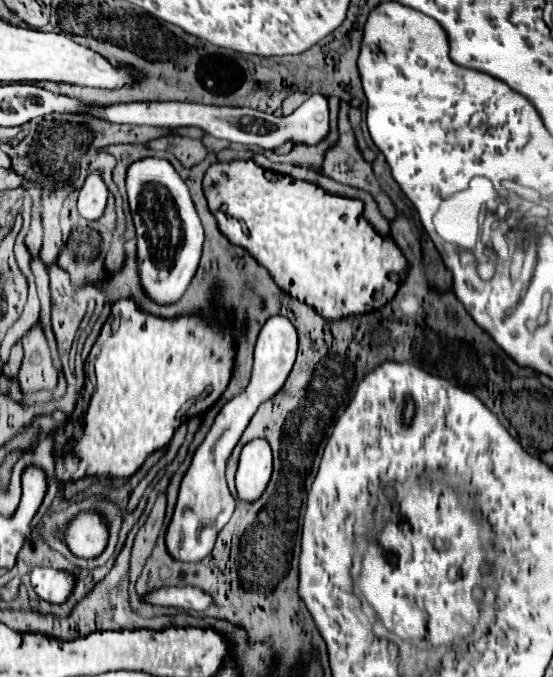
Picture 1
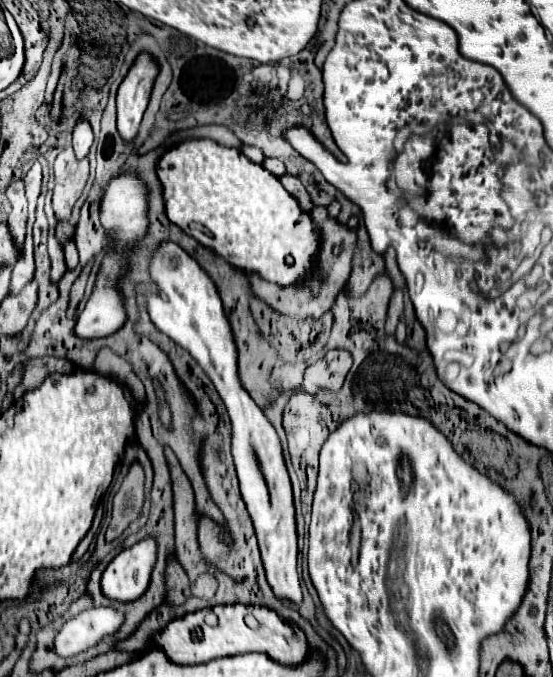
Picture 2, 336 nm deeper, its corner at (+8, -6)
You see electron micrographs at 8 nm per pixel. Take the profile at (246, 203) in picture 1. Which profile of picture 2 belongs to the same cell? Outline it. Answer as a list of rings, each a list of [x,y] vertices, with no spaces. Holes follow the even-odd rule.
[[[186,140],[182,144],[176,144],[168,150],[168,154],[164,154],[158,162],[158,176],[164,184],[164,200],[166,200],[166,214],[170,218],[170,222],[174,222],[176,226],[180,226],[186,234],[190,234],[192,238],[196,238],[198,242],[202,242],[204,246],[208,246],[210,250],[214,250],[218,256],[226,258],[234,268],[246,272],[246,274],[258,274],[260,278],[268,280],[268,282],[274,282],[278,286],[292,286],[292,284],[298,284],[298,282],[308,282],[312,276],[314,276],[314,258],[318,258],[318,230],[314,230],[314,222],[310,222],[310,214],[304,212],[298,204],[298,200],[284,190],[284,186],[280,184],[280,180],[264,170],[260,164],[254,164],[250,162],[238,148],[226,148],[226,146],[220,146],[212,140]]]

